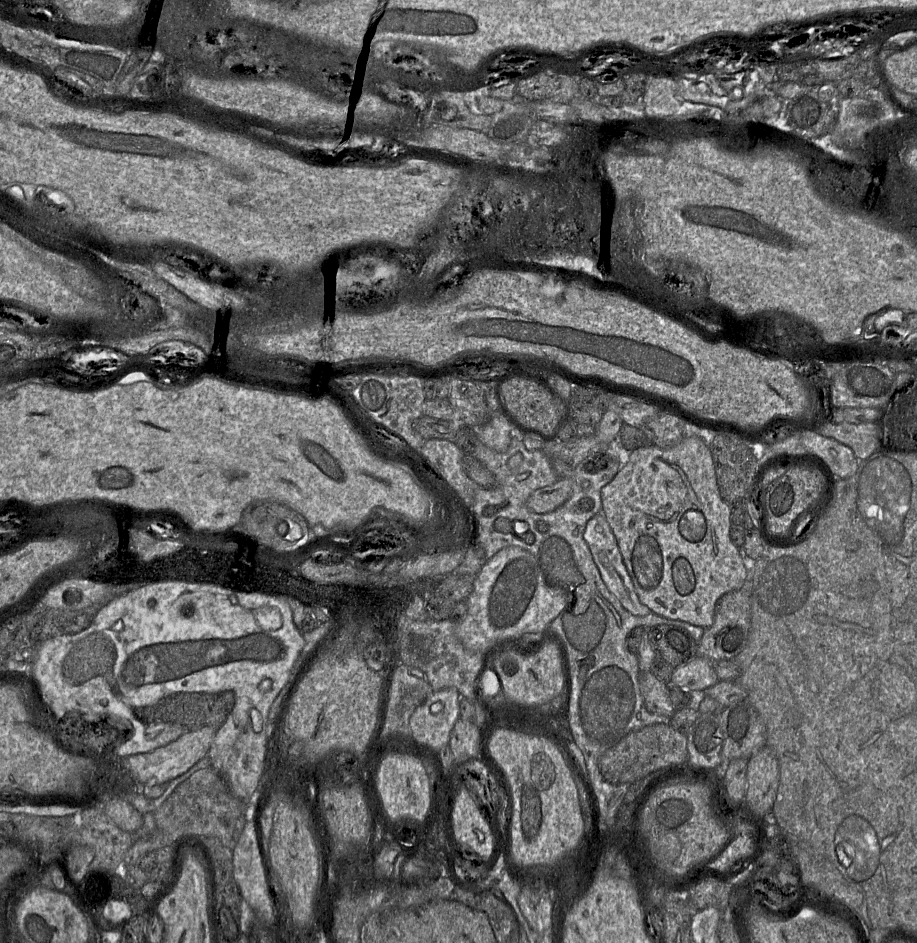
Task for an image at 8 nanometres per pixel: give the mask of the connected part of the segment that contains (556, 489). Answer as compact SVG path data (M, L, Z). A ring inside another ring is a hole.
M559 478L552 485L535 490L527 499L526 506L537 514L549 513L565 503L571 492L571 479Z

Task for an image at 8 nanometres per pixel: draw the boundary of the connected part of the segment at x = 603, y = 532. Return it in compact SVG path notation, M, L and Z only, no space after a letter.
M602 510L587 522L583 538L591 551L602 580L621 605L636 616L646 616L652 613L652 611L639 600L632 579L623 562L617 540Z

